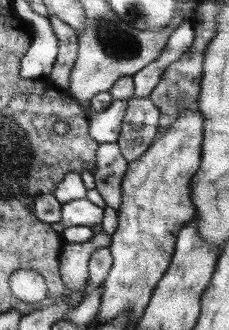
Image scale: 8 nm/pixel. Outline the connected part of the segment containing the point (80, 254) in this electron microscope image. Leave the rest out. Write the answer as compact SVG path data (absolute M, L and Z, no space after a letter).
M102 231L88 241L65 244L59 255L59 272L65 288L83 291L88 279L88 264L92 253L101 247L108 247L112 236Z

